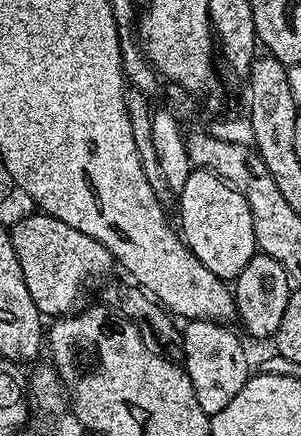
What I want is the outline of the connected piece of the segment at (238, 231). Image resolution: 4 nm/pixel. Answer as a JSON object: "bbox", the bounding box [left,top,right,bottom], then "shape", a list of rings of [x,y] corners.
{"bbox":[177,169,257,280],"shape":[[[192,169],[185,188],[177,191],[179,198],[179,222],[182,241],[191,249],[193,256],[213,272],[213,276],[234,280],[257,253],[253,216],[249,204],[241,192],[237,192],[225,181],[207,170]]]}

